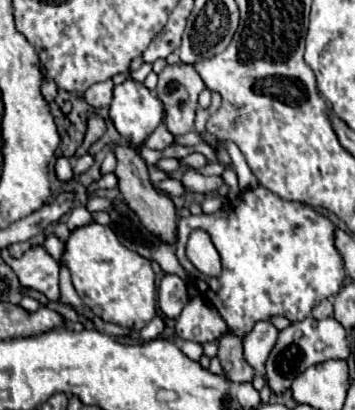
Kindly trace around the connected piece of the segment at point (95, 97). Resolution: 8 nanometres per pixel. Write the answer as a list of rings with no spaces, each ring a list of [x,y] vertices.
[[[107,79],[107,81],[101,81],[101,83],[93,83],[85,93],[83,93],[83,101],[89,103],[91,107],[95,109],[101,109],[101,107],[107,107],[109,101],[113,97],[113,81]]]

